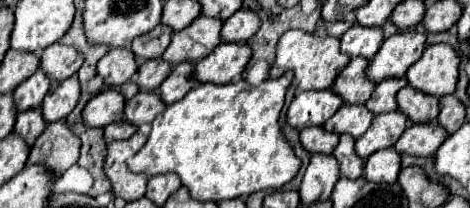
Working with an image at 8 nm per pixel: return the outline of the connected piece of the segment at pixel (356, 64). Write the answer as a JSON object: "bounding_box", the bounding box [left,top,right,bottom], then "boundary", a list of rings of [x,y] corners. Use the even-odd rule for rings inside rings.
{"bounding_box":[331,57,375,105],"boundary":[[[355,57],[337,75],[331,91],[337,93],[343,99],[343,103],[361,105],[361,103],[367,101],[367,97],[371,97],[371,93],[375,89],[375,83],[367,81],[367,77],[363,77],[363,69],[365,67],[367,67],[367,59]]]}

